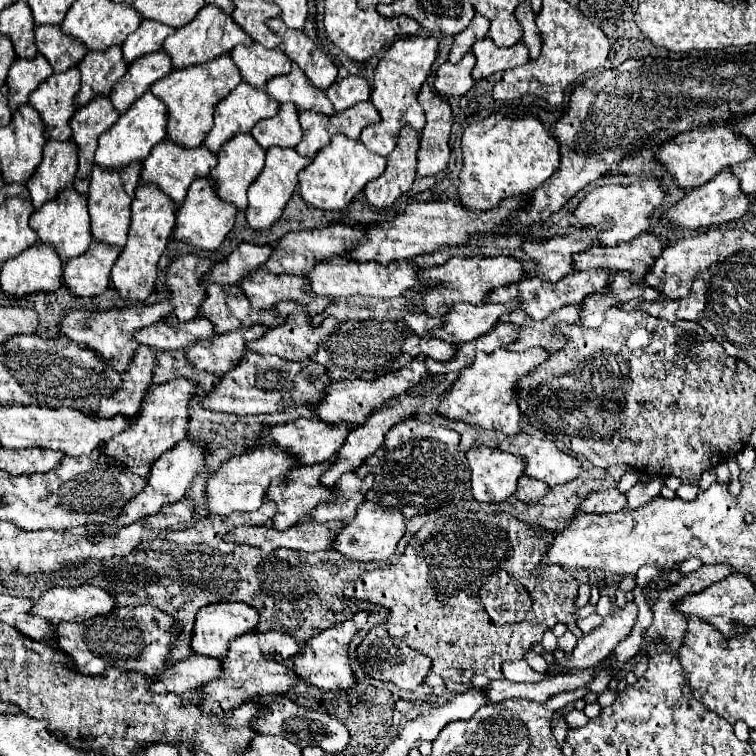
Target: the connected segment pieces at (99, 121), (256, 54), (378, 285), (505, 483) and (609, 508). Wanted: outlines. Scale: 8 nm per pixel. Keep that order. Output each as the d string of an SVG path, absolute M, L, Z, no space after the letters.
M96 96L90 104L82 106L72 120L72 142L78 146L78 174L74 178L74 188L82 194L88 192L88 176L94 166L94 152L98 148L98 138L116 120L118 112L108 96Z
M262 44L236 46L230 56L240 68L242 80L254 88L264 88L270 78L292 70L290 58L280 48L264 48Z
M332 256L330 260L322 260L310 270L308 274L310 286L306 288L306 292L324 296L330 300L338 296L346 298L352 294L372 296L372 298L396 298L396 296L402 296L402 292L410 288L422 288L422 284L418 284L416 274L418 274L418 268L406 260L392 260L390 264L382 266L378 262L354 262L346 256Z
M470 448L466 452L468 466L472 470L470 476L470 492L478 502L502 502L514 494L518 476L522 476L522 460L514 460L514 456L506 452L498 452L498 448Z
M610 488L604 492L592 492L588 498L580 502L580 512L592 514L608 514L626 506L626 496L618 488Z

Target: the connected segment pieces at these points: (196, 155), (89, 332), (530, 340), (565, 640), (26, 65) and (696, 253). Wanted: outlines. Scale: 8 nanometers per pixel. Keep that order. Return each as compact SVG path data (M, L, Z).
M164 138L162 142L158 142L152 148L150 156L144 160L142 176L140 178L142 178L142 182L156 184L164 194L168 194L180 206L184 202L184 196L186 196L188 186L194 180L208 176L214 166L216 166L216 154L210 152L204 144L198 146L198 148L184 148L182 144L176 144L170 138Z
M158 302L150 306L128 306L128 308L112 308L108 312L88 312L88 310L72 310L66 316L60 316L58 328L60 334L74 340L76 344L94 350L104 362L112 364L116 372L126 372L130 366L130 360L136 350L136 340L134 340L134 330L156 324L164 320L172 312L170 302Z
M517 309L502 314L498 322L510 322L520 328L518 340L508 344L508 350L528 350L528 348L544 348L546 352L556 352L562 348L562 336L554 334L555 323L550 321L534 321L524 311Z
M567 630L563 636L558 638L558 647L566 654L570 654L577 644L577 637Z
M38 54L32 60L18 58L8 72L6 84L10 84L10 108L16 110L18 106L28 102L28 96L32 90L38 88L40 82L44 82L48 76L52 76L50 62Z
M714 228L714 230L702 232L702 234L696 234L692 238L668 244L662 250L662 254L654 260L654 264L648 268L642 284L650 286L650 288L656 288L668 300L678 300L678 298L690 294L690 284L692 284L698 270L708 268L712 262L734 256L740 250L738 248L738 236L740 236L740 230Z

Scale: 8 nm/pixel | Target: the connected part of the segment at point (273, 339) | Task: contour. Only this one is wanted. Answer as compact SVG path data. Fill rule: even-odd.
M280 302L276 306L276 312L278 312L280 318L284 318L284 322L266 330L264 336L260 336L258 340L252 340L250 344L246 344L248 350L258 352L258 354L276 354L284 360L300 362L300 360L306 360L306 358L314 356L318 344L334 332L334 320L324 320L318 328L310 328L310 316L306 314L304 306L298 304L298 302Z

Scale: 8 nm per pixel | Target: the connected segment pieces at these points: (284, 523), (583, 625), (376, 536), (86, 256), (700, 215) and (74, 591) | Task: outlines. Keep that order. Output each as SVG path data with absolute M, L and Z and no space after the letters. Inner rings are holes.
M330 462L312 464L312 466L298 466L292 472L288 472L282 480L278 480L278 482L272 480L272 484L266 492L266 498L276 502L276 514L272 516L272 526L276 530L286 530L286 528L294 526L300 518L304 518L318 504L334 498L334 492L320 484L320 476L322 476L322 472L326 472L326 468L330 468Z
M593 613L584 619L579 619L577 625L581 631L592 631L594 628L602 624L602 617L597 613Z
M364 502L358 506L356 516L350 522L346 522L346 526L340 530L332 548L348 560L360 560L360 562L390 560L394 556L394 550L396 550L400 538L406 532L406 522L408 520L400 512L390 512L390 510L382 508L380 504Z
M92 240L90 248L76 258L70 258L64 266L64 284L76 296L102 294L110 284L110 270L120 254L118 246L98 244Z
M722 170L720 174L716 174L710 182L692 188L688 192L688 196L684 196L680 202L676 202L674 206L670 206L660 222L664 226L680 226L680 228L688 228L688 230L696 230L696 228L710 228L710 226L720 226L726 224L730 220L736 220L742 216L742 212L746 212L750 208L750 204L754 202L754 196L746 196L742 194L742 190L738 188L738 180L734 174L730 174L730 170Z
M82 584L78 588L74 588L74 586L54 586L54 588L42 592L42 596L30 608L30 614L40 616L40 618L56 624L58 620L86 620L86 618L94 618L98 614L110 612L112 608L114 608L114 598L108 592L104 592L102 588L96 588L96 586L90 586L90 584Z

